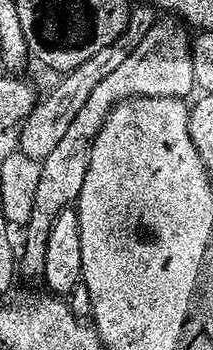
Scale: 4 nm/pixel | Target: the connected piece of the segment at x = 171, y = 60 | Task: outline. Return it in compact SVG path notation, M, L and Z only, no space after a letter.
M159 18L145 38L137 45L137 50L133 50L133 54L129 54L129 58L125 58L125 62L121 62L121 66L117 66L117 70L113 70L113 74L101 78L101 82L97 82L97 86L93 86L93 94L89 94L85 106L81 106L81 111L77 114L77 118L73 118L73 123L61 138L61 142L57 142L56 148L41 162L41 179L33 198L33 210L29 214L27 224L22 229L23 244L21 240L21 251L17 256L17 268L20 273L35 272L35 274L42 274L45 270L45 242L49 242L49 229L53 227L53 218L57 218L59 212L72 207L78 201L81 182L85 182L85 170L89 166L91 144L95 141L95 136L101 130L101 126L110 114L111 109L116 104L120 104L122 100L132 96L178 96L187 98L191 91L196 91L195 71L193 70L193 58L191 57L193 40L190 35L187 37L186 31L188 32L188 29L178 19Z

